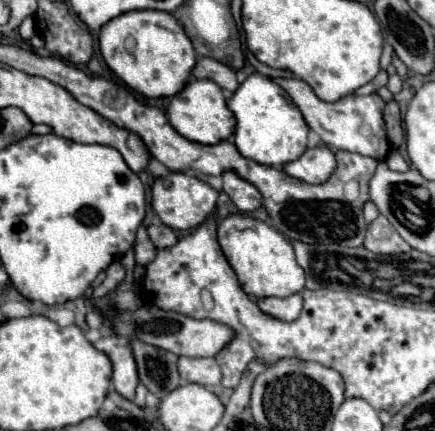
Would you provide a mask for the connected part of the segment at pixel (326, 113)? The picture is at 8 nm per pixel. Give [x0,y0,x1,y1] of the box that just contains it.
[275,78,391,160]

